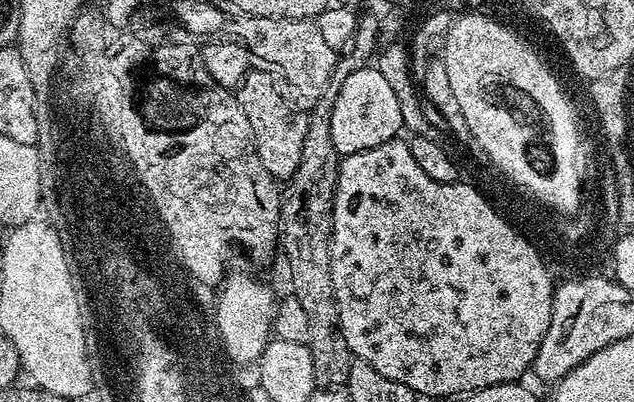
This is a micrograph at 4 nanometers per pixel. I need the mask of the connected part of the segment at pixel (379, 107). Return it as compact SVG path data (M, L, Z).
M367 66L344 78L330 111L330 125L332 146L336 146L339 157L372 150L372 146L393 140L403 131L400 102L396 102L396 93L392 91L392 86L388 86L384 74L380 74L377 67Z

